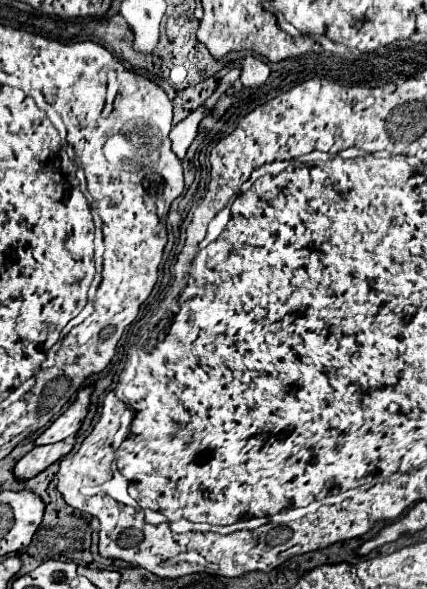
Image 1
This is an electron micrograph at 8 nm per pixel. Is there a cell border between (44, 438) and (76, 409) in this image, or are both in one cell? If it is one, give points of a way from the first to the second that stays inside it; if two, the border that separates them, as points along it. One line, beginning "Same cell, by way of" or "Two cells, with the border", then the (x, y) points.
Same cell, by way of (63, 422)

